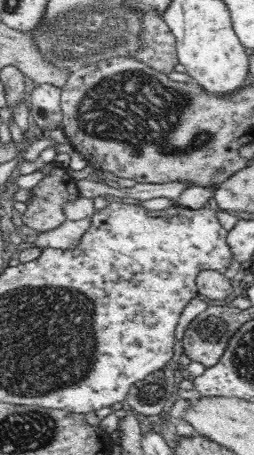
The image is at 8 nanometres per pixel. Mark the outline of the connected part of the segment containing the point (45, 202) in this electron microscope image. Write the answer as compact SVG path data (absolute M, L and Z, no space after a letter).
M51 162L37 172L47 175L29 188L31 195L25 200L26 210L21 213L21 219L26 226L41 233L60 226L65 221L63 204L80 196L66 166Z

